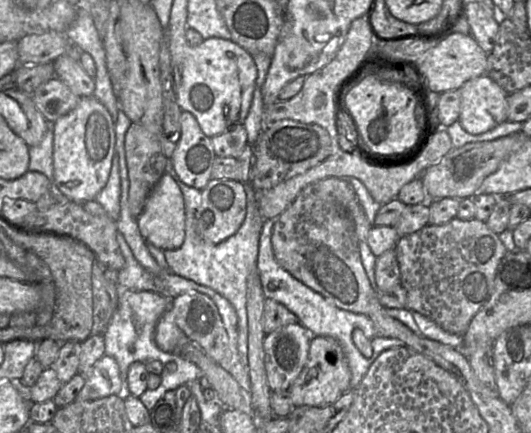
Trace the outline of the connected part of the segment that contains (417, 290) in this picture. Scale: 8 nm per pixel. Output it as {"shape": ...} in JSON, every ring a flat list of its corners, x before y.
{"shape":[[454,218,443,225,430,225,400,237,396,246,401,285,407,293,406,309,431,319,444,330,463,335,472,319,487,303,494,292,498,266,508,253,499,236,489,229,486,222]]}

